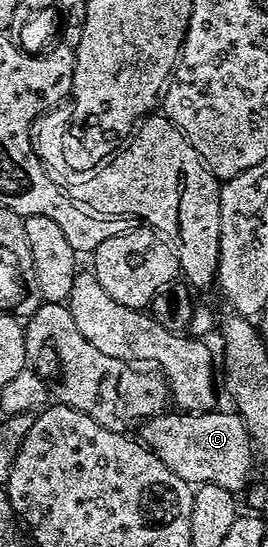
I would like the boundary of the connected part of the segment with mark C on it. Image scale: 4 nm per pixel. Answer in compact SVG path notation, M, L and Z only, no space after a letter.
M163 410L158 415L150 416L141 421L140 429L142 428L142 436L140 435L141 443L145 444L151 452L156 454L156 458L160 458L160 462L164 462L164 466L168 466L168 470L172 470L172 474L176 474L176 478L180 478L186 484L191 486L197 486L200 484L215 484L216 486L222 486L224 490L230 492L230 486L232 482L232 476L230 474L244 474L244 472L252 472L252 462L250 462L250 456L252 457L252 445L250 442L250 435L246 433L246 427L244 422L239 418L237 411L229 410L230 412L218 412L219 410L211 410L209 412L184 412L181 410Z

